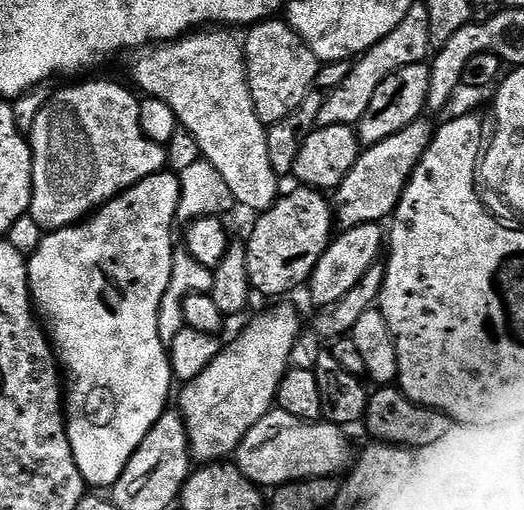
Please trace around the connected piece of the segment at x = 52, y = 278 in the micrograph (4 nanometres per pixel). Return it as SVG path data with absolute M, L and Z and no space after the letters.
M169 169L157 171L146 179L140 179L133 187L121 192L115 198L110 199L103 207L98 207L84 221L71 226L62 227L59 231L50 231L44 236L35 249L33 255L28 256L29 264L29 297L33 301L35 314L43 324L47 332L47 338L57 356L57 362L62 368L69 370L67 386L63 391L63 410L65 412L65 428L71 441L71 449L75 461L79 465L79 473L86 484L93 489L112 488L113 482L119 477L132 457L134 451L143 441L143 437L155 425L160 415L166 414L165 398L169 395L169 383L174 382L173 370L169 367L169 353L166 340L162 339L157 324L157 310L161 304L161 298L169 287L169 277L173 268L173 223L177 219L177 206L181 200L181 181L176 174Z

